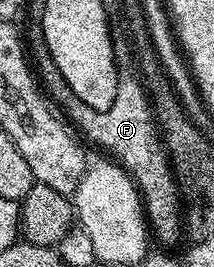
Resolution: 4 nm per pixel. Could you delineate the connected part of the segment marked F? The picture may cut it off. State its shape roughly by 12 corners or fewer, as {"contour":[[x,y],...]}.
{"contour":[[42,26],[25,28],[46,94],[126,170],[153,238],[184,239],[184,204],[147,88],[106,111],[66,90]]}

